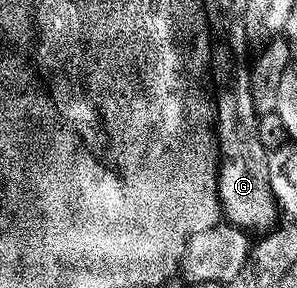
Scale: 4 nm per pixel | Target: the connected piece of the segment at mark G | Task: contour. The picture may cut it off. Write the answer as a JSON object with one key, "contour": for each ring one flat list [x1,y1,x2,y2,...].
{"contour":[[221,82,217,86,218,94,215,94,215,150,219,155,217,164,217,200,220,213,224,221,230,226,237,226,238,229,246,232,261,230,257,232,269,232,278,225,279,207,277,199,273,196,273,190,269,187,269,159,267,152,259,144,256,133,245,127,241,119,241,106,237,103,237,94]]}

